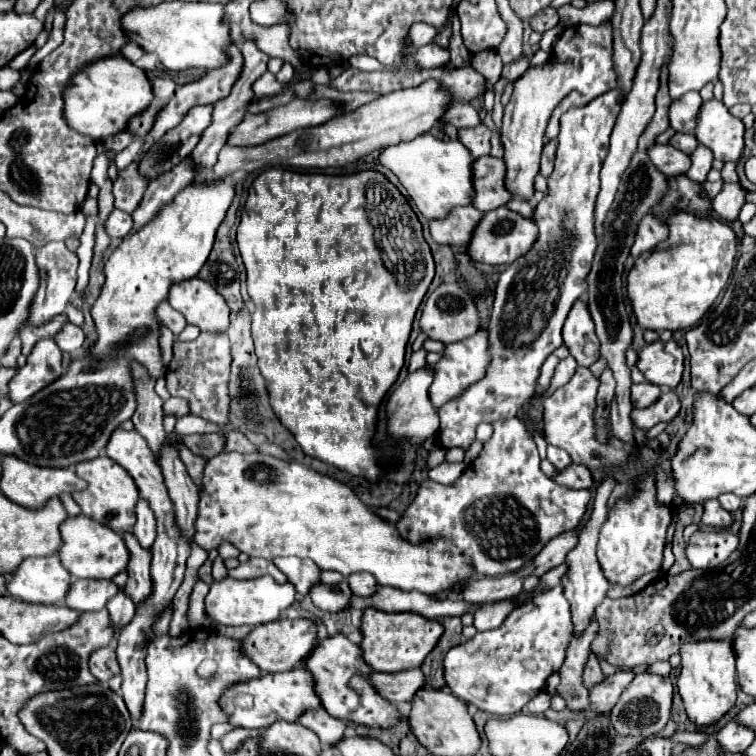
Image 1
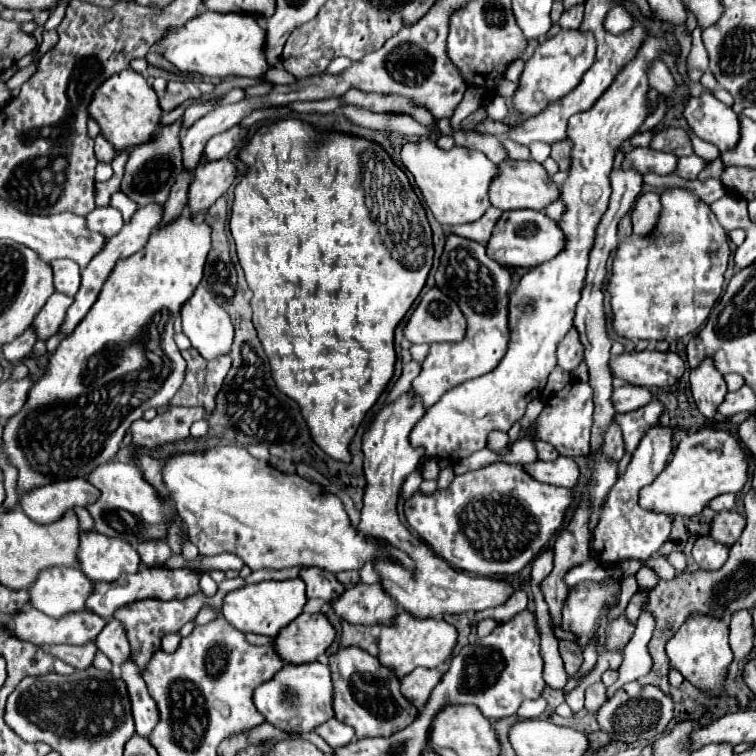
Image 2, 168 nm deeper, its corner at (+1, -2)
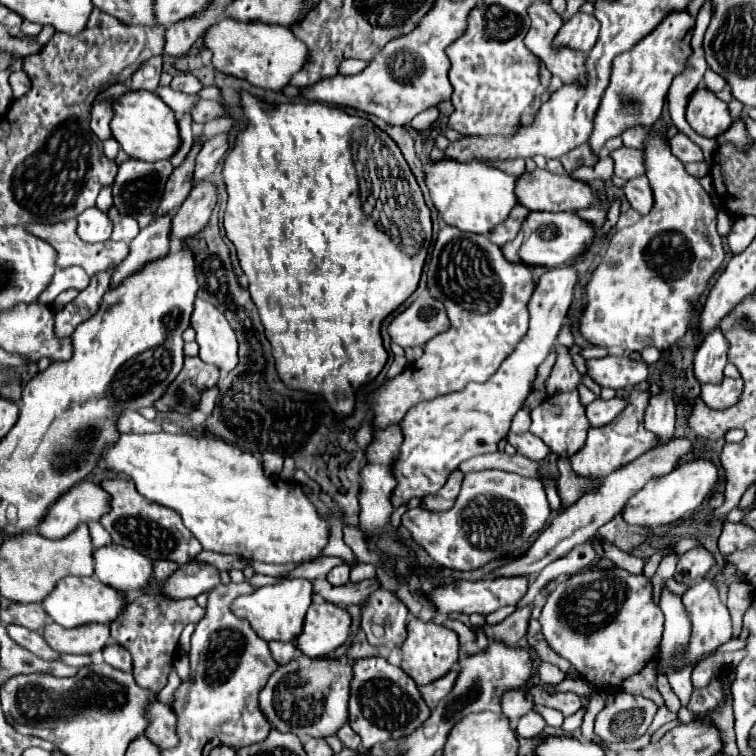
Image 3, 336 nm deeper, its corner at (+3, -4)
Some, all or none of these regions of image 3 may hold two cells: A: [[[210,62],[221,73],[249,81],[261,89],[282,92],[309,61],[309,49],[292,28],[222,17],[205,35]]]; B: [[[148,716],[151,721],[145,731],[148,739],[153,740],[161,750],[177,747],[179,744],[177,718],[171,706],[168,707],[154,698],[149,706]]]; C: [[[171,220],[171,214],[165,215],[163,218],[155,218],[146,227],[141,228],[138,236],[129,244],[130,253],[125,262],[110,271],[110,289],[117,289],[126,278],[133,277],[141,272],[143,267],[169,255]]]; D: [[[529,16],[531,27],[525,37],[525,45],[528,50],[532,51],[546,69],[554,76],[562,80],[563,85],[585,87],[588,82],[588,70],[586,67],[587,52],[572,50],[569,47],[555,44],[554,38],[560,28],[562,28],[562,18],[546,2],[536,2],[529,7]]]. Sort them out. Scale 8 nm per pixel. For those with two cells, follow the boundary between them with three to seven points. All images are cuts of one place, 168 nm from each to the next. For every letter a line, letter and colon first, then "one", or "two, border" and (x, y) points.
A: one
B: one
C: one
D: one

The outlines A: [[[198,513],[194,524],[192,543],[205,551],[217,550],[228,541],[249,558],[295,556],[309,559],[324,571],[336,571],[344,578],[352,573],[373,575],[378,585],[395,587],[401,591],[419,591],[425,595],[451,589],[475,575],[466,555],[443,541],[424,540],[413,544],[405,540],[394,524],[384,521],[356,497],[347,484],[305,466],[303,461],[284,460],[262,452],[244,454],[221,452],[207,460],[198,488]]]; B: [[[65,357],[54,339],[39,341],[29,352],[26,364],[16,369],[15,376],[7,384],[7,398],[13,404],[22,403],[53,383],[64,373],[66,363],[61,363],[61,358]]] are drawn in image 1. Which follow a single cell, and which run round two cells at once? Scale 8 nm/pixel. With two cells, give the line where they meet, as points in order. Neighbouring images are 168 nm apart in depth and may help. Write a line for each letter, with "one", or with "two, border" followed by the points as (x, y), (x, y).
A: one
B: one

